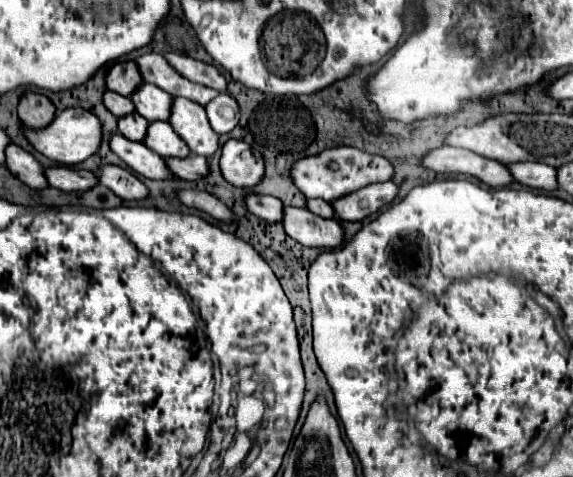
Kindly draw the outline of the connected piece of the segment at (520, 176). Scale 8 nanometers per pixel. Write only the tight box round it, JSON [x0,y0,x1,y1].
[506,162,556,190]

